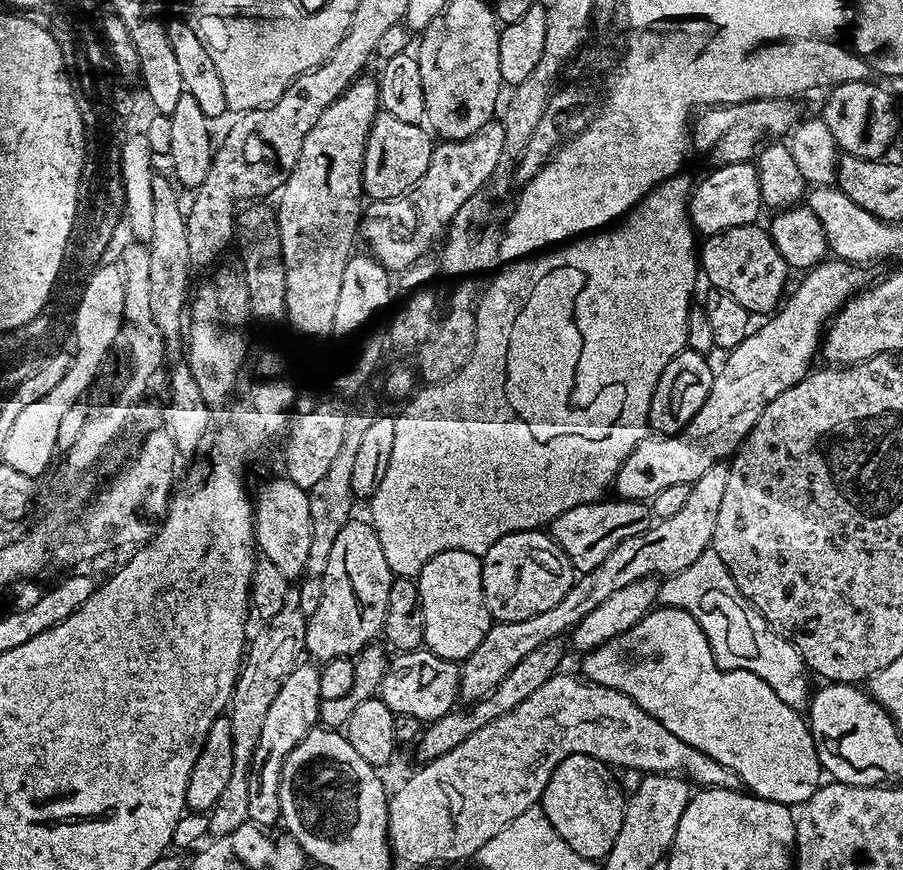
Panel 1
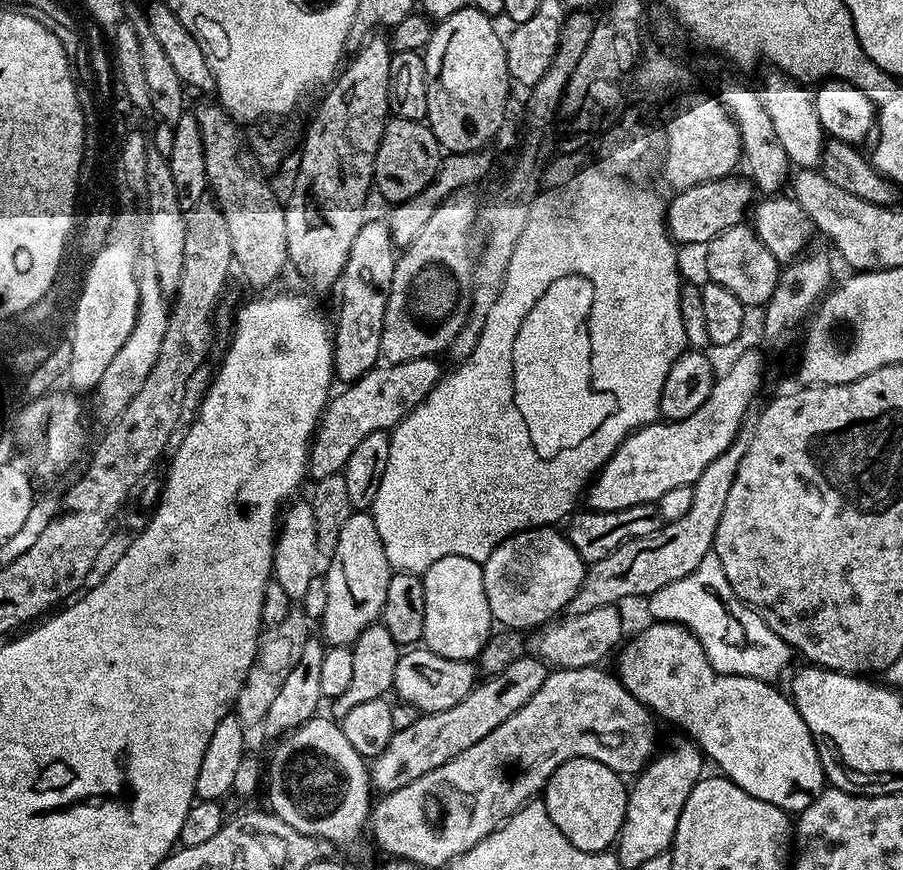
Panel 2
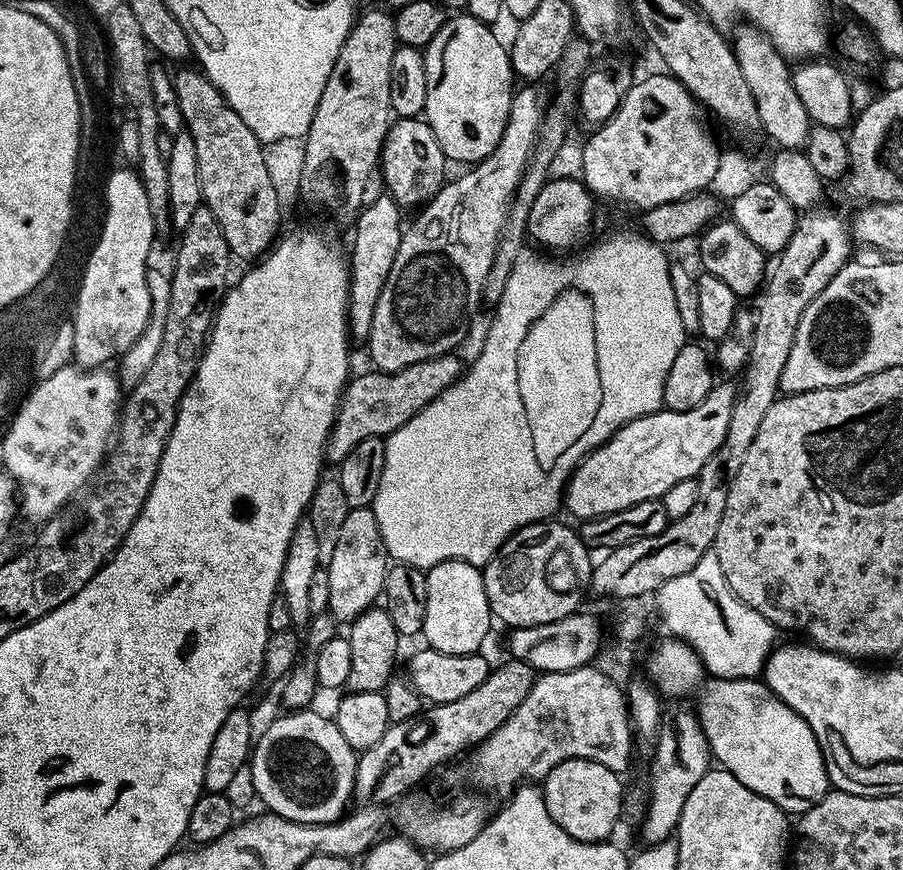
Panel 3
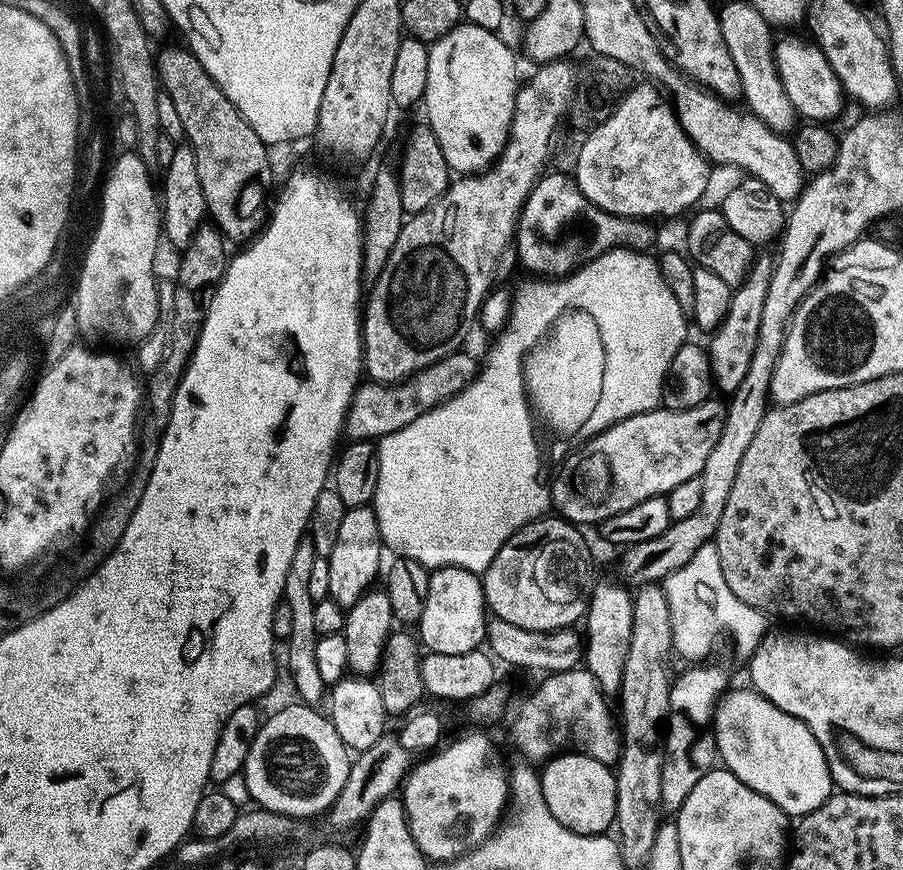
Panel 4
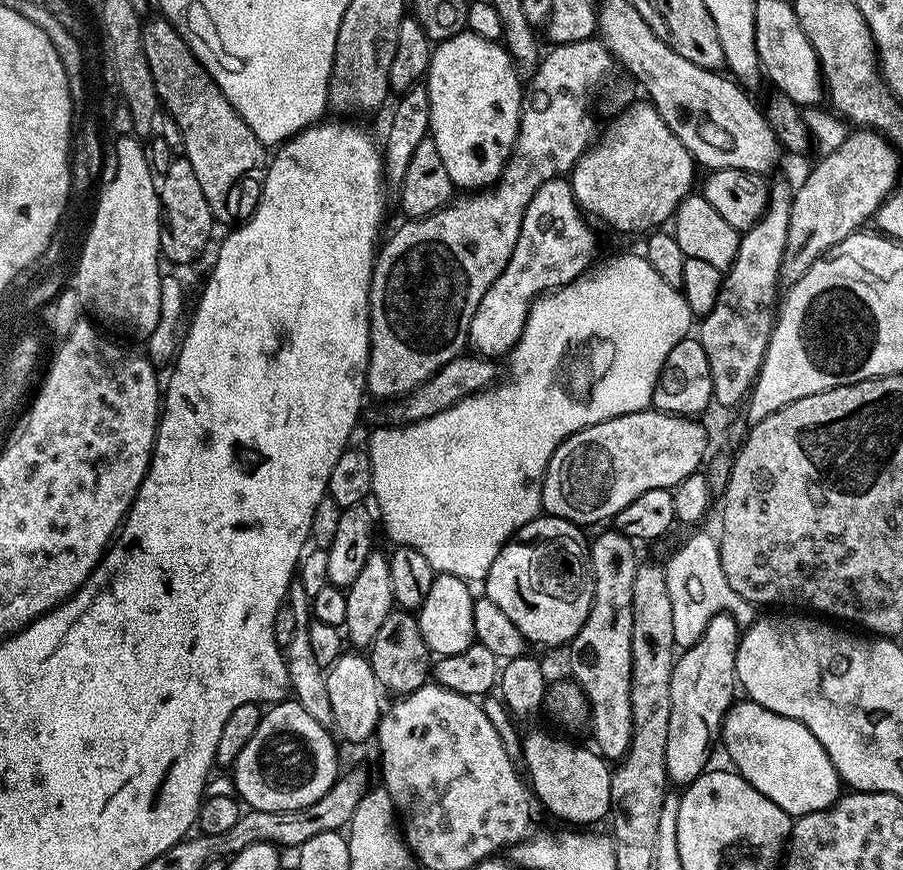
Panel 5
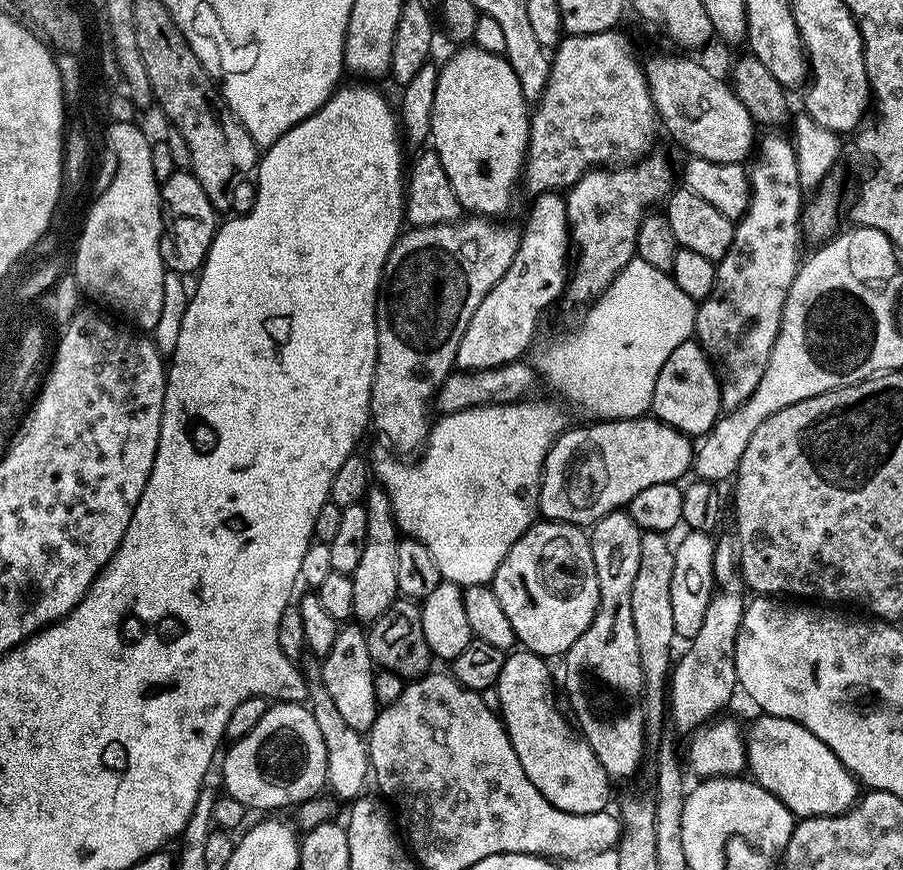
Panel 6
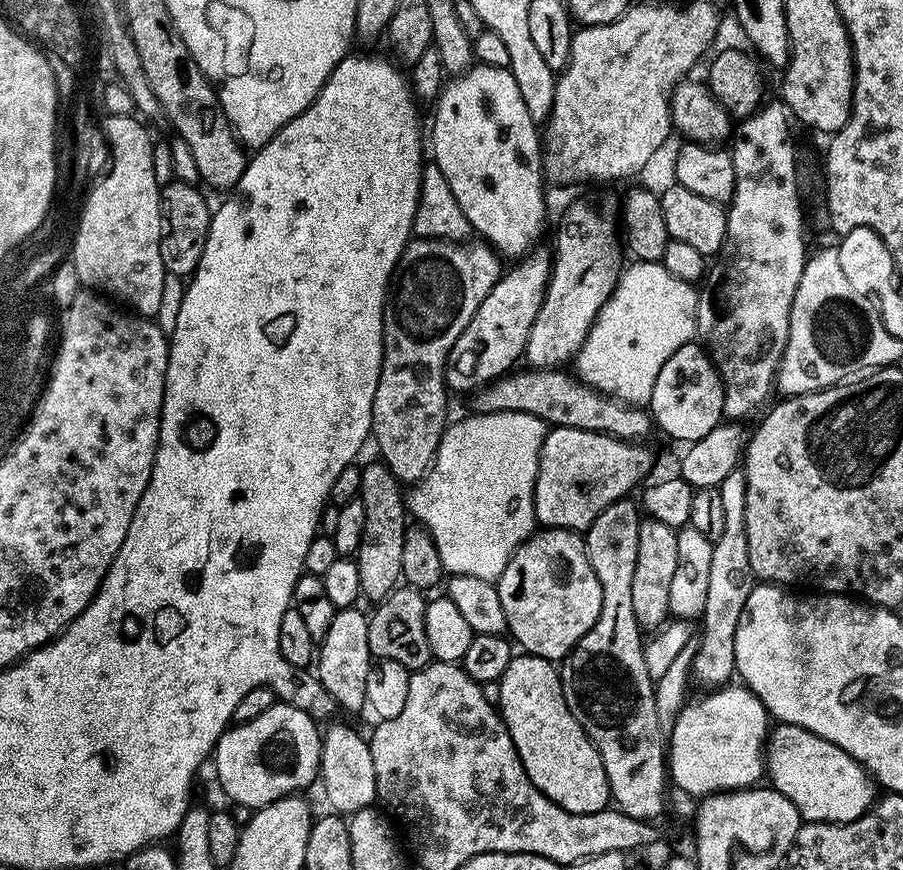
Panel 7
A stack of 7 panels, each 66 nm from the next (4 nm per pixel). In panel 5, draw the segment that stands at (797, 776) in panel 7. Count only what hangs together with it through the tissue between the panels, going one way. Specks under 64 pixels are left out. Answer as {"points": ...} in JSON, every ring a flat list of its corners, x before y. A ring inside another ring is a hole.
{"points":[[744,698,728,709,718,736,724,739,724,748,732,759,731,767,740,777,793,818,826,810,842,795,842,781,834,762,830,762,818,738,794,718,774,714,774,710,766,710]]}

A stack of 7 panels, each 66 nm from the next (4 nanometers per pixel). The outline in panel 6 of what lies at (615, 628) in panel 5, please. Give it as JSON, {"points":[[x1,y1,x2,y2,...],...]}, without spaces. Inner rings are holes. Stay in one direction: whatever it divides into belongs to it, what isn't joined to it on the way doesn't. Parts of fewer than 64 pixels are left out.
{"points":[[626,510,619,512,611,512,606,514,590,528,590,539,592,541,592,553,594,554,594,570,598,574,598,610,594,614,592,624,582,634,582,638,578,638,578,642,574,642,574,646,570,646,570,650,565,652,562,657,564,663,564,688,568,691,568,704,572,707,571,715,576,715,575,723,578,725,578,731,584,740,592,747,594,754,598,758,598,762,602,762,602,770,606,770,606,774,613,781,628,780,640,768,640,763,644,760,644,748,646,749,646,737,644,734,644,679,642,678,642,662,638,658,638,638,634,634,634,613,630,611,630,593,634,590,634,577,638,575,638,561,642,555,642,538,640,537,642,529,634,522,634,518]]}

